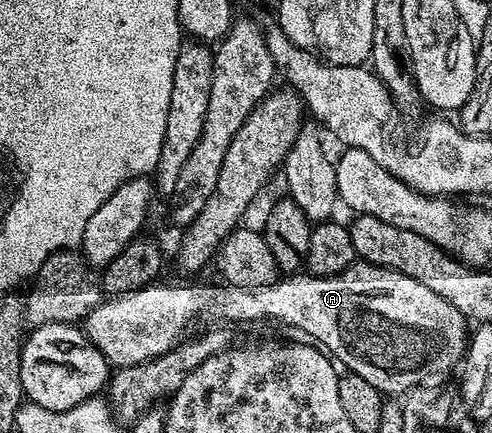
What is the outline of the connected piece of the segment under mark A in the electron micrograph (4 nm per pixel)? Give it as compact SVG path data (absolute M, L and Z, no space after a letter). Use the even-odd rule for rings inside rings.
M358 261L351 264L347 270L340 271L337 275L311 275L308 273L293 273L288 277L278 278L276 283L269 283L266 287L231 287L228 285L220 285L221 287L200 287L197 283L164 283L158 281L156 283L148 283L143 289L125 293L123 295L115 295L106 298L96 309L83 320L83 330L85 336L92 341L95 349L99 349L99 353L103 353L103 357L114 368L125 366L139 365L143 362L149 362L152 359L159 358L161 355L173 349L177 344L182 342L184 331L200 317L201 314L218 315L218 320L233 323L249 323L252 319L278 319L281 323L286 323L289 327L294 327L297 331L302 331L302 336L308 337L314 344L320 345L329 355L339 357L339 361L343 361L346 372L363 377L363 381L375 385L375 389L380 391L385 397L401 397L406 393L420 388L432 375L441 375L444 371L449 371L453 366L460 364L467 355L467 331L465 335L465 326L467 320L463 313L459 313L459 309L455 309L455 305L451 305L451 301L443 301L443 297L439 297L439 293L435 293L432 289L427 289L427 285L423 285L419 281L415 281L415 277L407 277L407 273L399 273L395 269L387 269L380 267L374 263Z

